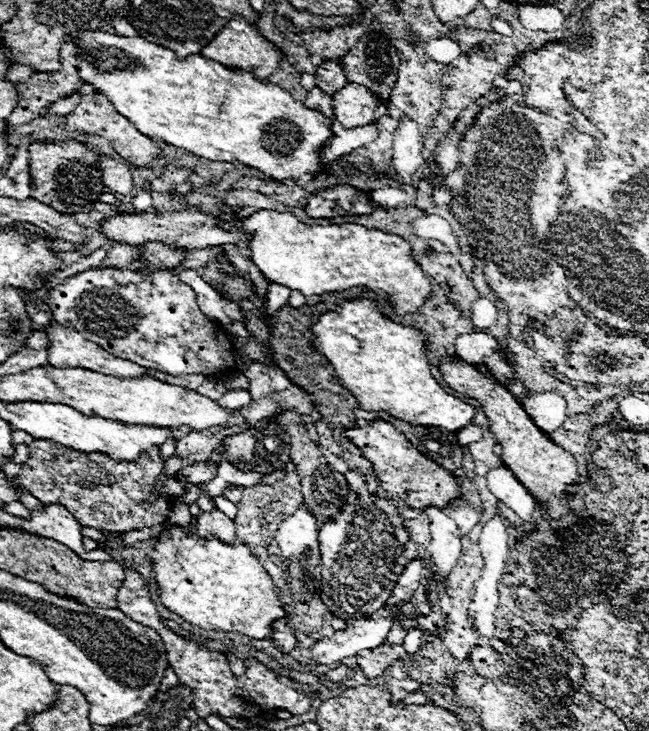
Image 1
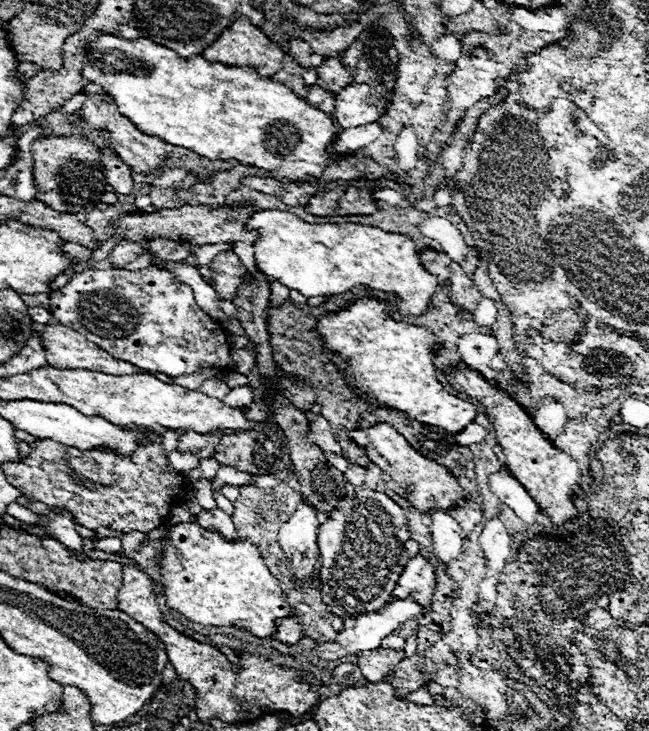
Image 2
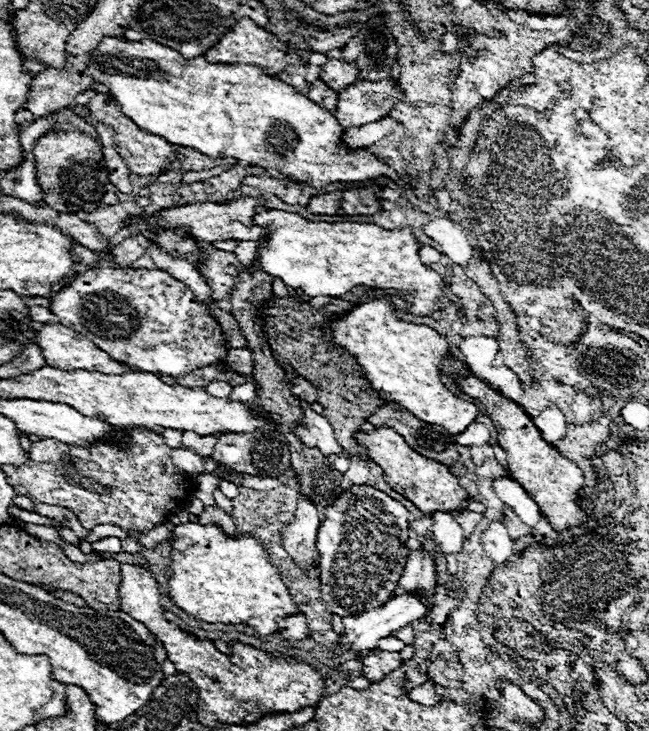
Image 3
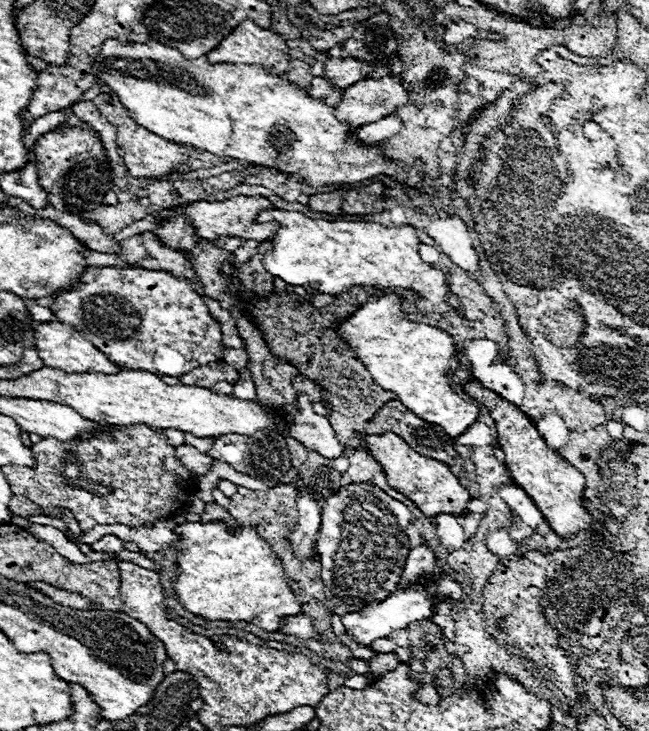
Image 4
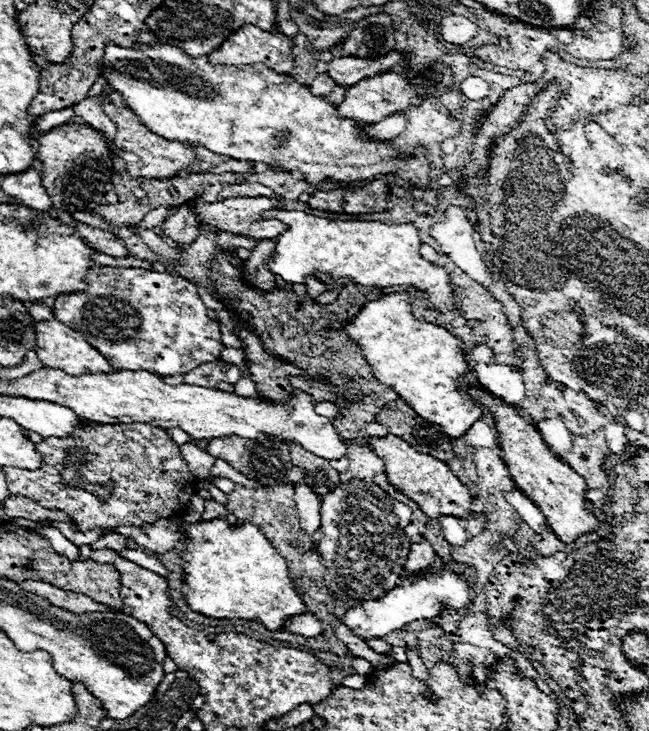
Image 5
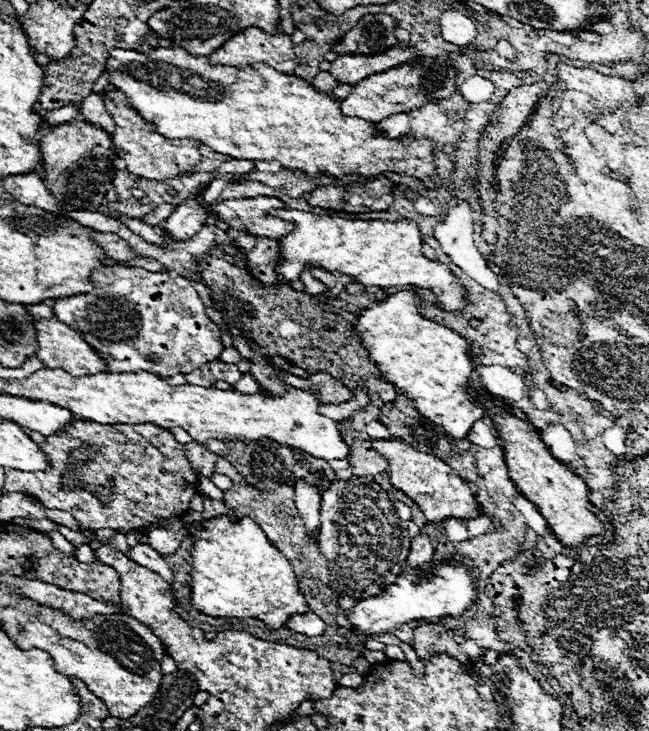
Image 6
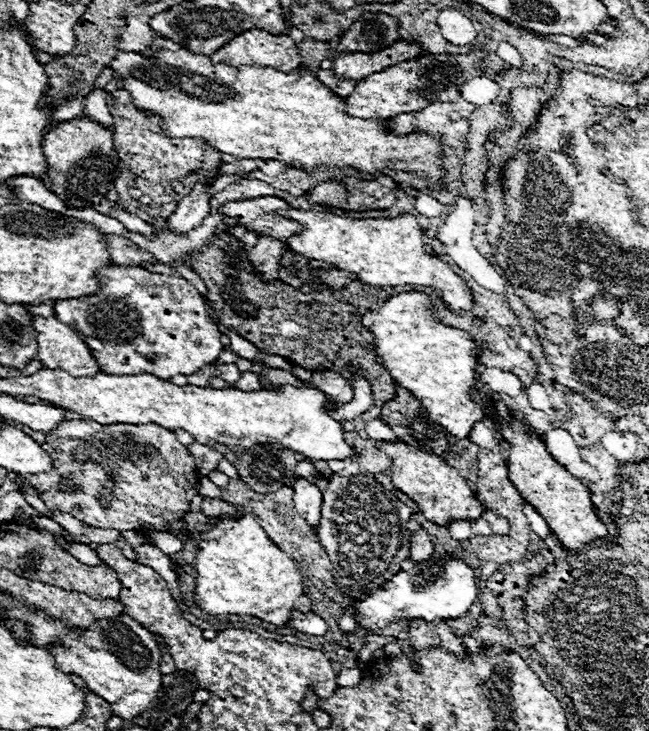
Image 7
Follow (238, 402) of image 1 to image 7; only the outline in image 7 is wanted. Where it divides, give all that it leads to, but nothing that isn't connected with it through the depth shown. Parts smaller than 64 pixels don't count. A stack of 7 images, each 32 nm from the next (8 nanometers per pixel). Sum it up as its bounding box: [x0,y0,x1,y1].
[234,372,260,390]

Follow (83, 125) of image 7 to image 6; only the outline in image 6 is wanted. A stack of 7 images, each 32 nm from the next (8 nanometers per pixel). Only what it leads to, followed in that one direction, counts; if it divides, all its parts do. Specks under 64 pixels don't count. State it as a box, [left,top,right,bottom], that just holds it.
[40,120,118,210]

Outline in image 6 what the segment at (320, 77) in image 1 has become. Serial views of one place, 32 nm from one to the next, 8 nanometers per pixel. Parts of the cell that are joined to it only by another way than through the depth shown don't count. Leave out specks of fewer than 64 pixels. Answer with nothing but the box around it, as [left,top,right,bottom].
[330,46,416,84]

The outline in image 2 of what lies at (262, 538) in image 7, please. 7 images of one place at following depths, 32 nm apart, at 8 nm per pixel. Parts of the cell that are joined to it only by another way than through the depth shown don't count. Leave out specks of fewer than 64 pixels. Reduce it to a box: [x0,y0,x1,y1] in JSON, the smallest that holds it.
[164,522,292,638]

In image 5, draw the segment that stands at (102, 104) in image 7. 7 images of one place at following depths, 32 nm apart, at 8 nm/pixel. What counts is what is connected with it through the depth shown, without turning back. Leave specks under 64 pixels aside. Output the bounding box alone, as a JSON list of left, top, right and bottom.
[74,96,116,150]

